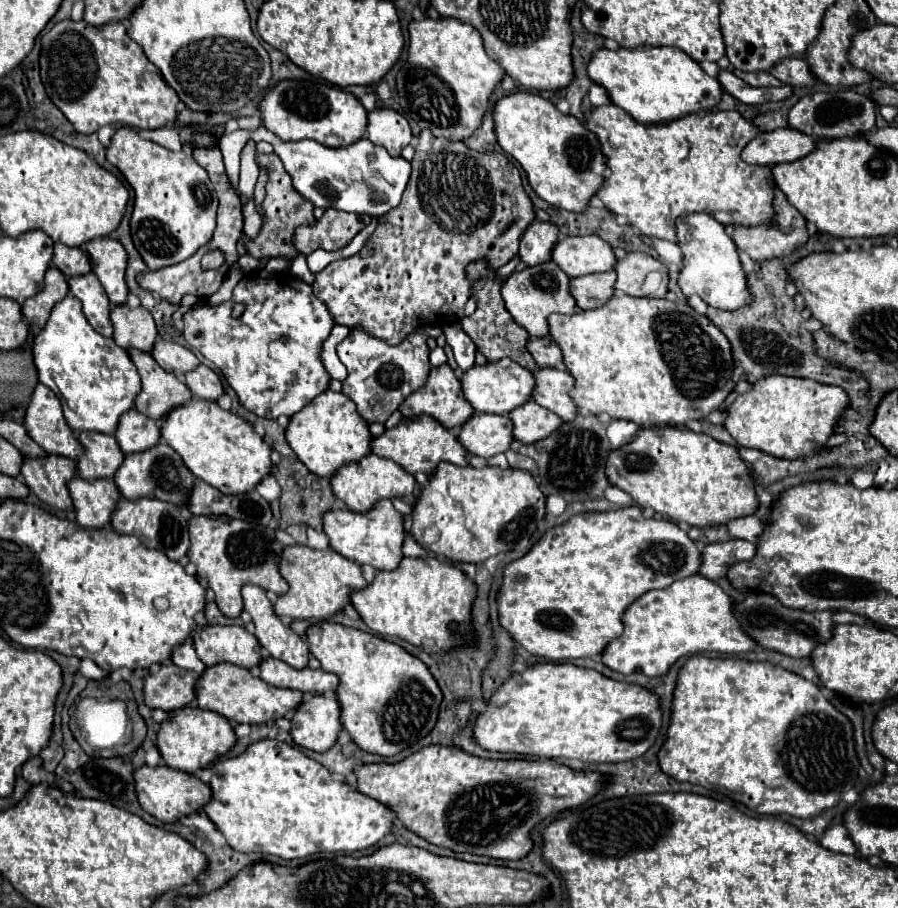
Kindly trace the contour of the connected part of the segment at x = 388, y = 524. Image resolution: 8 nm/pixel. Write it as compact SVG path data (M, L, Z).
M382 499L374 511L356 513L346 509L332 509L324 515L324 533L330 539L330 545L336 553L352 559L358 565L372 565L380 571L394 571L404 559L402 543L406 537L404 517L394 509L390 499Z

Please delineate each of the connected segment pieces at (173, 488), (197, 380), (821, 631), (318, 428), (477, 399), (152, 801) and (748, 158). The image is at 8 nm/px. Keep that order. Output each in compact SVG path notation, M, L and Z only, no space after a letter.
M160 441L150 451L126 455L124 463L120 465L120 469L114 475L114 481L116 481L120 493L126 499L138 501L138 499L148 497L148 499L158 499L158 501L164 501L164 503L172 503L180 509L186 509L188 499L190 499L192 489L194 489L194 483L196 483L196 477L184 465L182 457L172 447L168 447L166 441Z
M200 365L198 369L186 373L184 383L190 387L190 391L196 399L218 401L218 397L224 395L224 385L222 385L220 377L206 365Z
M754 591L744 601L734 605L738 621L742 623L744 631L754 635L758 639L758 645L780 651L790 657L808 657L818 645L828 643L832 639L834 623L834 611L804 611L804 609L792 609L782 605L774 595Z
M324 391L314 397L298 415L292 415L290 425L286 427L286 439L290 447L296 451L298 459L318 477L330 479L342 465L356 463L362 457L370 455L372 435L368 431L366 419L358 415L354 403L346 399L342 393Z
M500 359L498 363L486 363L482 367L474 365L466 373L462 373L462 389L468 399L468 403L478 413L494 413L494 415L508 415L522 403L532 399L532 393L536 389L536 377L524 369L522 365L514 363L512 359Z
M144 765L142 769L134 771L134 779L136 779L136 793L142 809L164 823L178 823L182 817L200 813L202 807L206 807L206 803L210 803L212 799L212 791L208 783L202 783L196 775L174 771L166 765L162 767Z
M786 127L786 129L768 131L764 135L758 135L758 139L752 139L744 147L742 159L750 165L790 163L806 157L810 151L816 149L816 145L818 139Z

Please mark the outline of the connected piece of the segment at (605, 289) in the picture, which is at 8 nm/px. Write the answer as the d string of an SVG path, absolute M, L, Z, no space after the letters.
M594 273L594 275L584 275L576 277L570 281L570 291L576 299L576 305L580 309L594 309L610 301L614 295L614 283L616 283L616 273Z

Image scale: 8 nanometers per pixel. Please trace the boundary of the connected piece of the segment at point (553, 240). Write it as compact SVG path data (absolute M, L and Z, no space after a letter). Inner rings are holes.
M536 221L526 229L526 237L520 243L520 257L528 265L540 265L552 259L552 251L558 243L558 227L554 223Z

